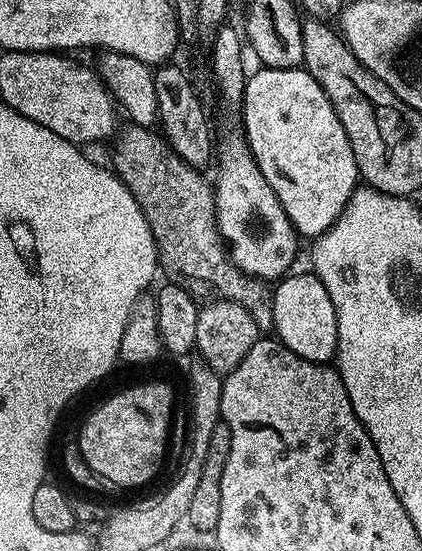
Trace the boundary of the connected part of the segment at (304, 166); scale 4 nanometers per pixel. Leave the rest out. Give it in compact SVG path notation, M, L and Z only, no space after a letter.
M257 68L245 79L244 106L243 133L259 172L263 172L275 196L279 196L279 204L283 204L283 212L287 212L287 220L291 220L298 235L302 239L316 240L331 228L331 224L335 224L335 220L339 220L343 208L359 186L355 152L351 152L351 140L347 140L343 124L339 124L331 100L327 100L323 88L319 88L316 80L303 68Z

